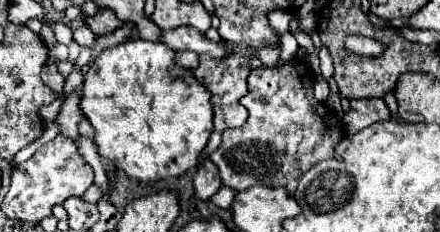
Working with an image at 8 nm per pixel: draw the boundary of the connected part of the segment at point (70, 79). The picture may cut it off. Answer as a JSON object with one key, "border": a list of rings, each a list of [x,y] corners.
{"border":[[[72,70],[72,72],[66,76],[66,80],[64,80],[64,84],[66,84],[64,94],[66,94],[66,96],[68,96],[68,94],[70,94],[74,88],[78,88],[78,86],[82,84],[82,80],[84,80],[82,76],[84,76],[84,74],[82,74],[80,70]]]}

